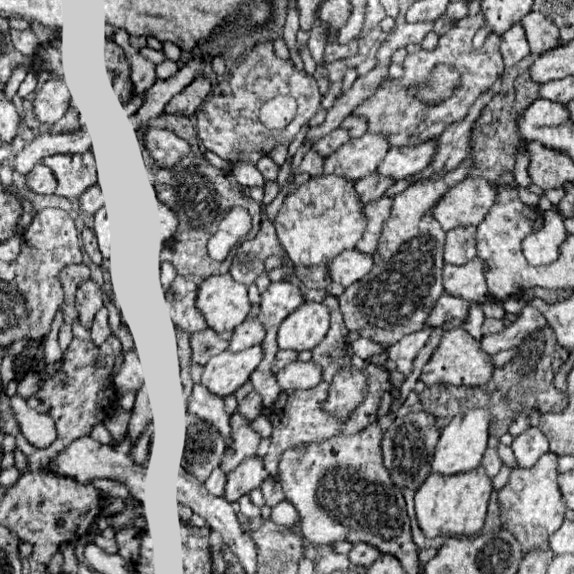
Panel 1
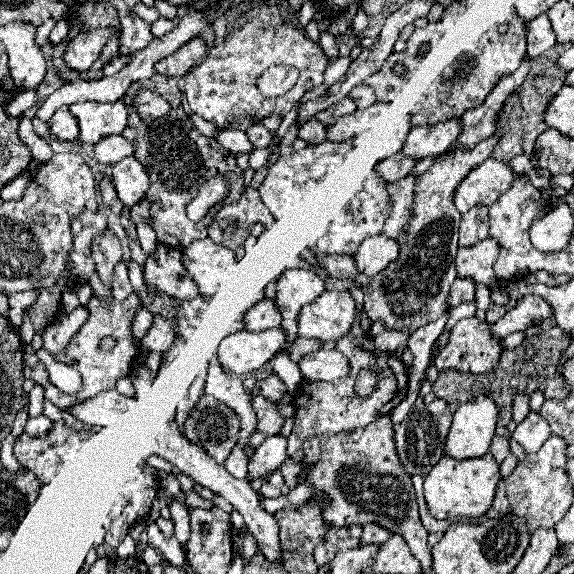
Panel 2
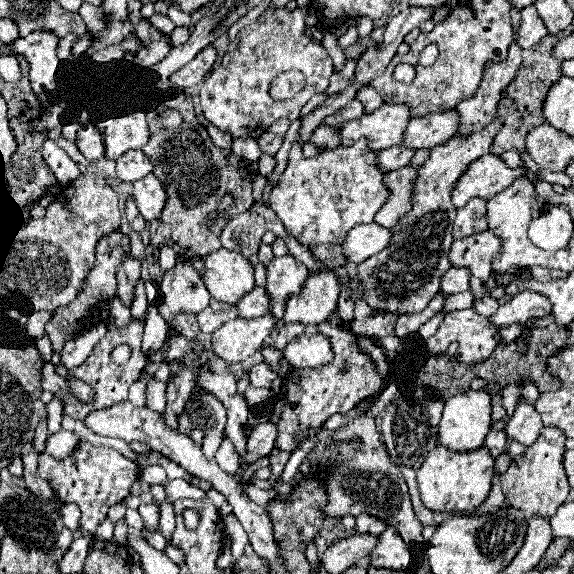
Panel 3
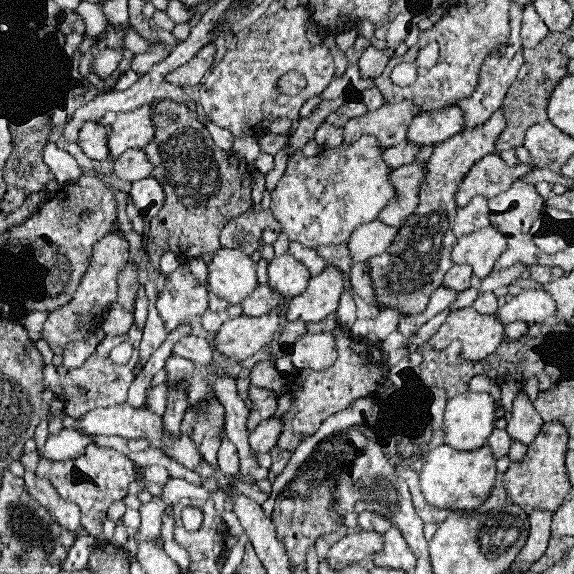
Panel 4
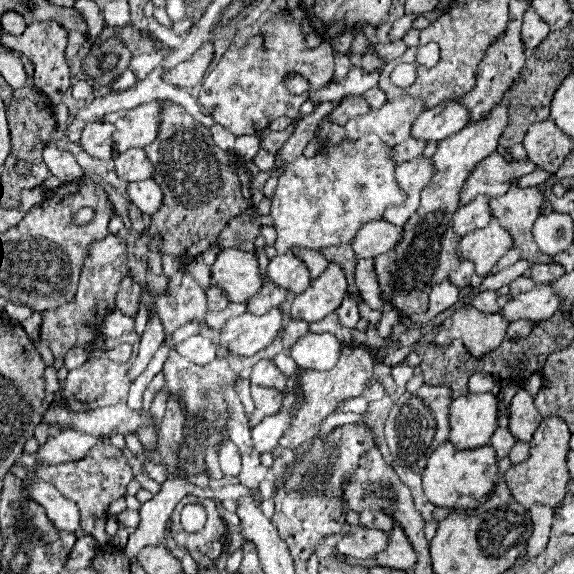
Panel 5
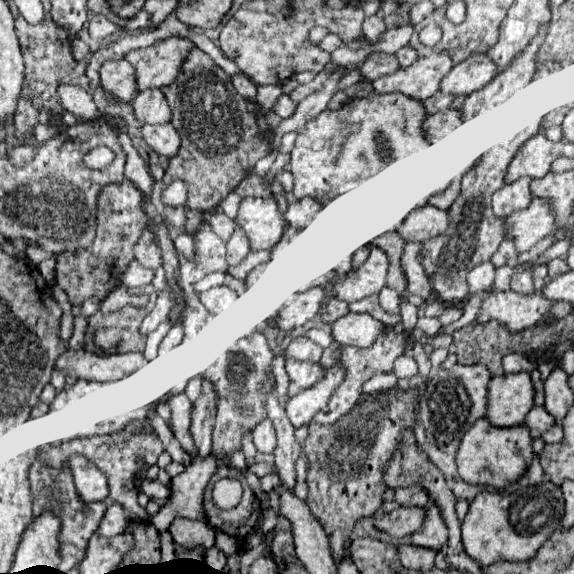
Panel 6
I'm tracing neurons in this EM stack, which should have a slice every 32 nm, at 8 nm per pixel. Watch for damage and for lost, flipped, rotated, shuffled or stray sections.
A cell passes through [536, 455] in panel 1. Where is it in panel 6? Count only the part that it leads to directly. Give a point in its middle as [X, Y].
[558, 399]

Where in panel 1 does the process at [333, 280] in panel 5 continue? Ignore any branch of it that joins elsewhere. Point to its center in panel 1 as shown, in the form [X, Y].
[304, 328]

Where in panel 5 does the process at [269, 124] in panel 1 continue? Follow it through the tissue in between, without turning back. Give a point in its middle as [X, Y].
[297, 85]

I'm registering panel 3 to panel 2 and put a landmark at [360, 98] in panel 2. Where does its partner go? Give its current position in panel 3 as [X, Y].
[365, 102]

